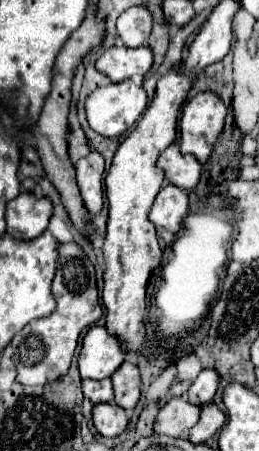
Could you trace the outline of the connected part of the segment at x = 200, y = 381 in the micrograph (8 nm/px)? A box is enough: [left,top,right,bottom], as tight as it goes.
[187,368,219,406]

